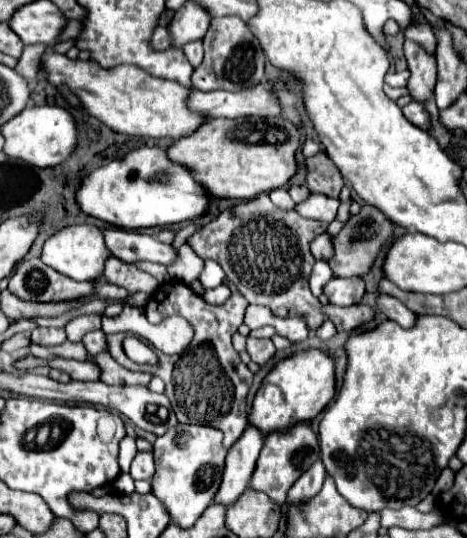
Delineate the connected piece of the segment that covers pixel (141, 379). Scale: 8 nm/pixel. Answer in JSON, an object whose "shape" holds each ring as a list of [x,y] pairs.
{"shape":[[[101,353],[94,357],[94,361],[101,368],[100,380],[109,385],[141,385],[148,386],[148,381],[152,379],[144,372],[128,371],[128,369],[118,364],[110,353]]]}

